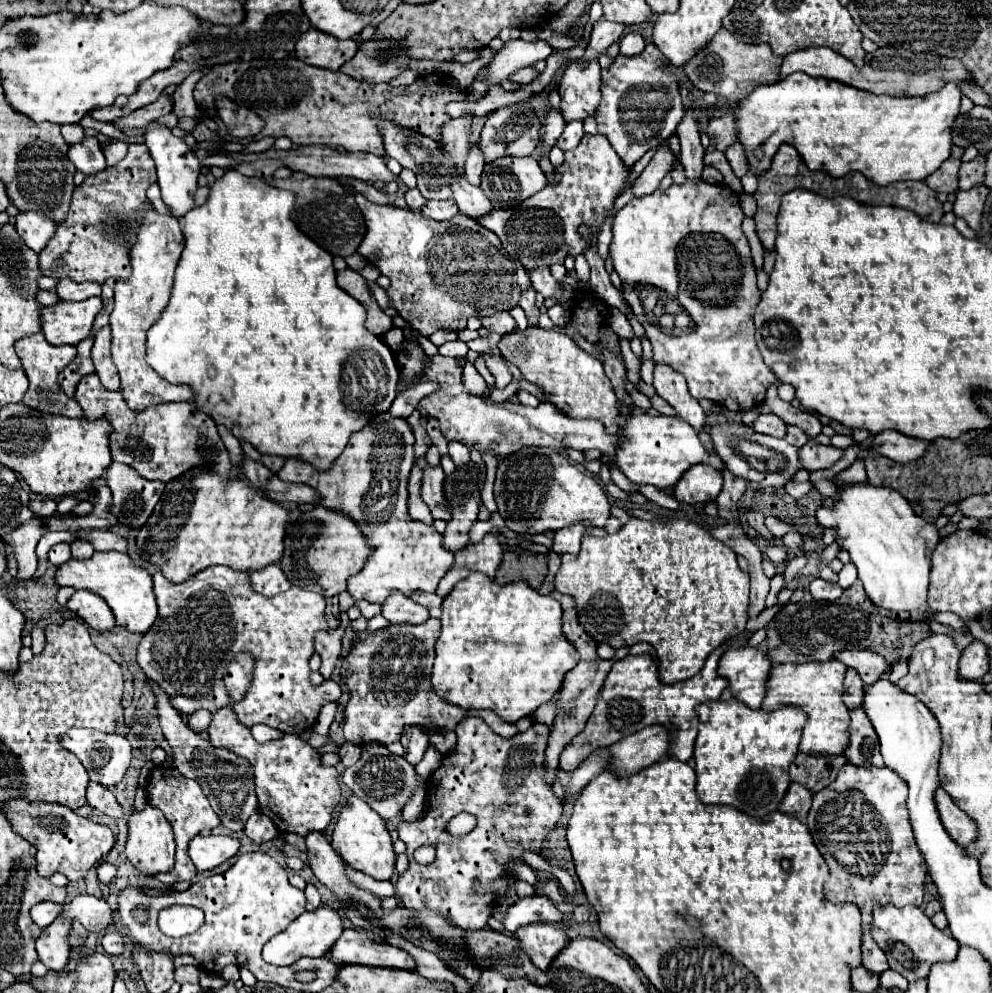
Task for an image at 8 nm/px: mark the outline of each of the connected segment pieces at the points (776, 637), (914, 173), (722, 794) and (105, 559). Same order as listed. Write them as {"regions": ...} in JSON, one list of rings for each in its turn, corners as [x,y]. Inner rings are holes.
{"regions":[[[[857,579],[835,601],[787,603],[767,623],[767,655],[771,655],[773,663],[803,663],[803,655],[809,661],[829,661],[837,651],[863,647],[885,657],[887,665],[895,665],[901,659],[907,661],[911,647],[929,635],[931,631],[925,621],[899,621],[881,615]]],[[[793,73],[777,83],[759,85],[741,101],[733,103],[735,121],[739,129],[739,141],[745,147],[749,169],[755,175],[765,173],[771,167],[771,159],[779,145],[787,143],[799,151],[811,171],[827,171],[831,177],[843,177],[849,171],[863,173],[875,185],[889,185],[895,181],[917,179],[923,181],[935,173],[951,155],[951,123],[959,115],[961,89],[955,83],[947,83],[941,91],[925,97],[889,97],[873,95],[839,81],[809,77],[805,73]]],[[[735,699],[701,703],[699,707],[695,707],[695,715],[699,719],[699,733],[695,739],[693,759],[699,801],[703,801],[705,805],[729,805],[757,819],[765,819],[769,813],[775,813],[791,785],[789,765],[795,761],[807,715],[799,707],[783,707],[771,713],[763,709],[749,709]]],[[[95,551],[89,559],[71,557],[67,563],[57,567],[55,581],[61,587],[67,585],[73,589],[87,589],[91,593],[97,593],[111,607],[117,625],[127,627],[131,633],[147,633],[157,619],[157,603],[153,595],[151,575],[145,569],[135,567],[125,553]]]]}

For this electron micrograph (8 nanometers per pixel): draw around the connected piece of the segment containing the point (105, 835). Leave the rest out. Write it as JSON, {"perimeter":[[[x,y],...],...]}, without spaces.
{"perimeter":[[[9,799],[1,803],[7,821],[13,831],[37,847],[37,873],[41,877],[51,877],[53,873],[63,873],[69,881],[83,879],[83,875],[95,867],[103,855],[115,845],[113,833],[105,825],[97,825],[75,811],[57,803],[31,803],[27,799]]]}

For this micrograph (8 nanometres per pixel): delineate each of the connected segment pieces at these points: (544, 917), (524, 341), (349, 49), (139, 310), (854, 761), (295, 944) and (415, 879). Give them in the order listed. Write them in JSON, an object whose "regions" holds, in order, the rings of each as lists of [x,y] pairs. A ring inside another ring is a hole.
{"regions":[[[[535,895],[535,897],[523,897],[517,899],[511,907],[509,913],[503,921],[505,929],[515,933],[519,927],[529,925],[529,923],[537,923],[537,921],[545,921],[545,923],[557,923],[563,921],[561,911],[553,905],[551,899],[543,897],[543,895]]],[[[529,327],[525,331],[517,329],[503,335],[499,341],[499,351],[521,371],[525,381],[535,383],[543,391],[547,403],[563,409],[567,417],[597,419],[603,423],[603,427],[607,427],[609,435],[621,435],[617,397],[603,371],[603,363],[579,349],[577,343],[573,343],[573,339],[569,339],[565,333],[559,329],[547,331],[541,327]]],[[[309,29],[301,35],[301,39],[295,45],[295,55],[307,65],[339,71],[343,63],[353,59],[357,53],[357,41],[347,39],[339,41],[333,35],[327,35],[317,29]]],[[[147,201],[147,211],[143,225],[137,235],[137,243],[131,251],[133,275],[129,281],[115,283],[115,309],[111,313],[111,357],[121,377],[121,395],[133,411],[145,411],[151,405],[171,403],[171,401],[191,401],[193,391],[187,385],[171,385],[161,379],[145,363],[145,333],[159,319],[163,307],[169,303],[175,267],[183,251],[183,233],[179,219],[171,215],[157,215],[153,205]]],[[[851,709],[849,725],[849,745],[843,751],[845,759],[855,767],[883,767],[883,757],[879,751],[879,739],[871,727],[863,709]]],[[[323,905],[311,913],[305,911],[283,933],[279,933],[271,941],[267,941],[263,947],[263,959],[271,965],[291,965],[301,957],[321,957],[333,947],[333,943],[339,939],[341,933],[343,933],[343,923],[341,923],[339,913],[335,909]]],[[[467,717],[457,725],[457,753],[447,755],[441,767],[431,775],[427,783],[427,797],[429,797],[427,813],[423,815],[423,819],[415,823],[409,825],[399,823],[397,829],[399,839],[407,845],[407,855],[409,855],[409,869],[397,881],[397,895],[407,909],[439,911],[449,923],[459,925],[461,929],[483,929],[487,925],[495,901],[491,899],[491,883],[495,879],[509,877],[507,865],[511,861],[523,861],[525,851],[541,853],[541,843],[545,835],[561,819],[561,803],[543,779],[545,775],[543,753],[547,746],[547,737],[549,737],[549,727],[541,723],[531,725],[525,733],[519,733],[513,739],[503,739],[499,735],[493,735],[493,731],[479,717]],[[463,811],[477,817],[477,827],[469,835],[453,837],[447,833],[447,823],[457,813]],[[423,845],[433,845],[437,851],[435,861],[431,865],[419,865],[413,859],[413,851]]]]}

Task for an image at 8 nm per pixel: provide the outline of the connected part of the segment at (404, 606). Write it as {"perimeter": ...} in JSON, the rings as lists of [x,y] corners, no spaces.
{"perimeter":[[[393,593],[385,603],[383,603],[383,617],[389,623],[409,623],[409,625],[419,625],[429,619],[429,611],[421,605],[417,605],[413,599]]]}

